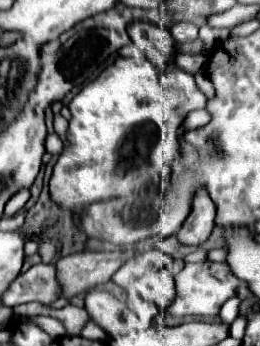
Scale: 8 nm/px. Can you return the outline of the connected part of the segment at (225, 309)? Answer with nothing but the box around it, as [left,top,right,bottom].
[220,297,242,325]

